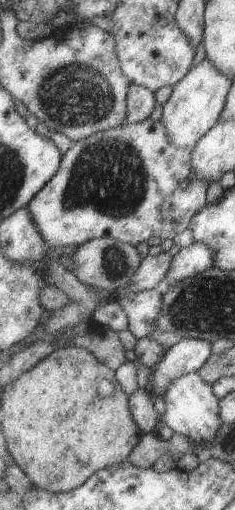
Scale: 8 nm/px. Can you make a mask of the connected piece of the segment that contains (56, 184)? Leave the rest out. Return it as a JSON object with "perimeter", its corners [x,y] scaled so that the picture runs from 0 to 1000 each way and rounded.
{"perimeter":[[[626,231],[591,241],[532,241],[345,276],[319,275],[294,296],[268,300],[255,333],[119,398],[115,410],[217,488],[328,484],[438,463],[557,480],[626,475],[634,465],[736,471],[809,445],[821,422],[885,398],[881,363],[898,357],[855,355],[830,343],[813,327],[817,300],[817,288],[753,288],[719,276],[685,235],[660,239]]]}

